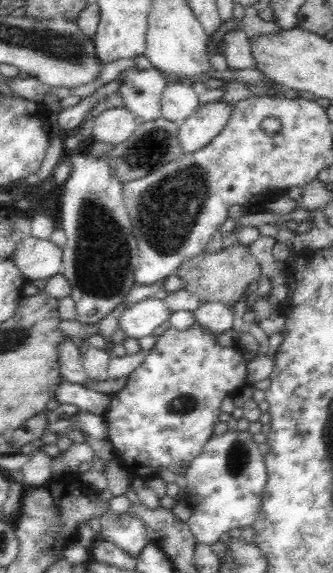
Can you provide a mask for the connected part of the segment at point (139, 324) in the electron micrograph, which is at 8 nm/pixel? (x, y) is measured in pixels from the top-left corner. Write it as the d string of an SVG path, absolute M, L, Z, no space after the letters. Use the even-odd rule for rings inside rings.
M155 296L149 297L145 300L130 304L119 317L118 326L121 326L127 337L139 339L152 335L153 330L159 328L164 322L167 322L171 314L172 312L163 299L157 299Z

